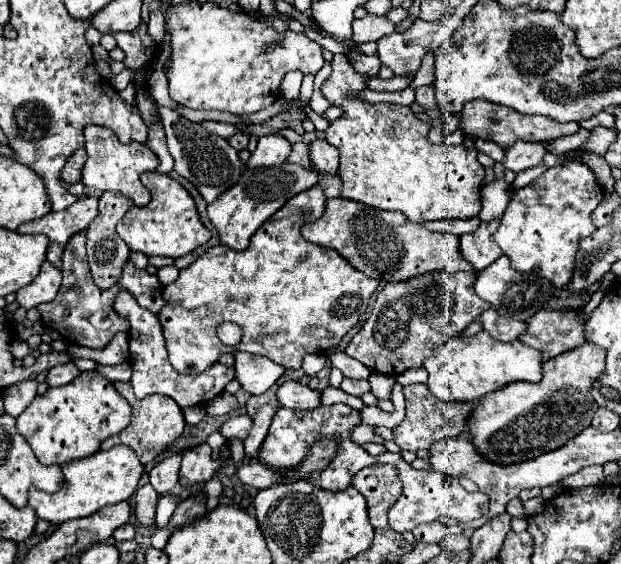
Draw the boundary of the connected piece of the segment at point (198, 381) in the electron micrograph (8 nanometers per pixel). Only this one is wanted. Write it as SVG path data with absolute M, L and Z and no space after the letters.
M121 290L117 294L113 310L119 316L127 318L131 324L131 330L129 330L129 364L131 364L133 374L131 374L129 382L135 390L135 398L145 398L149 394L165 394L165 396L171 396L181 408L201 406L201 404L207 404L209 400L213 400L215 396L219 396L223 392L225 384L233 380L235 370L229 366L223 366L223 364L215 364L197 376L175 372L169 358L167 358L167 348L165 348L165 340L161 334L159 318L153 312L141 308L135 302L133 294L129 294L127 290Z

